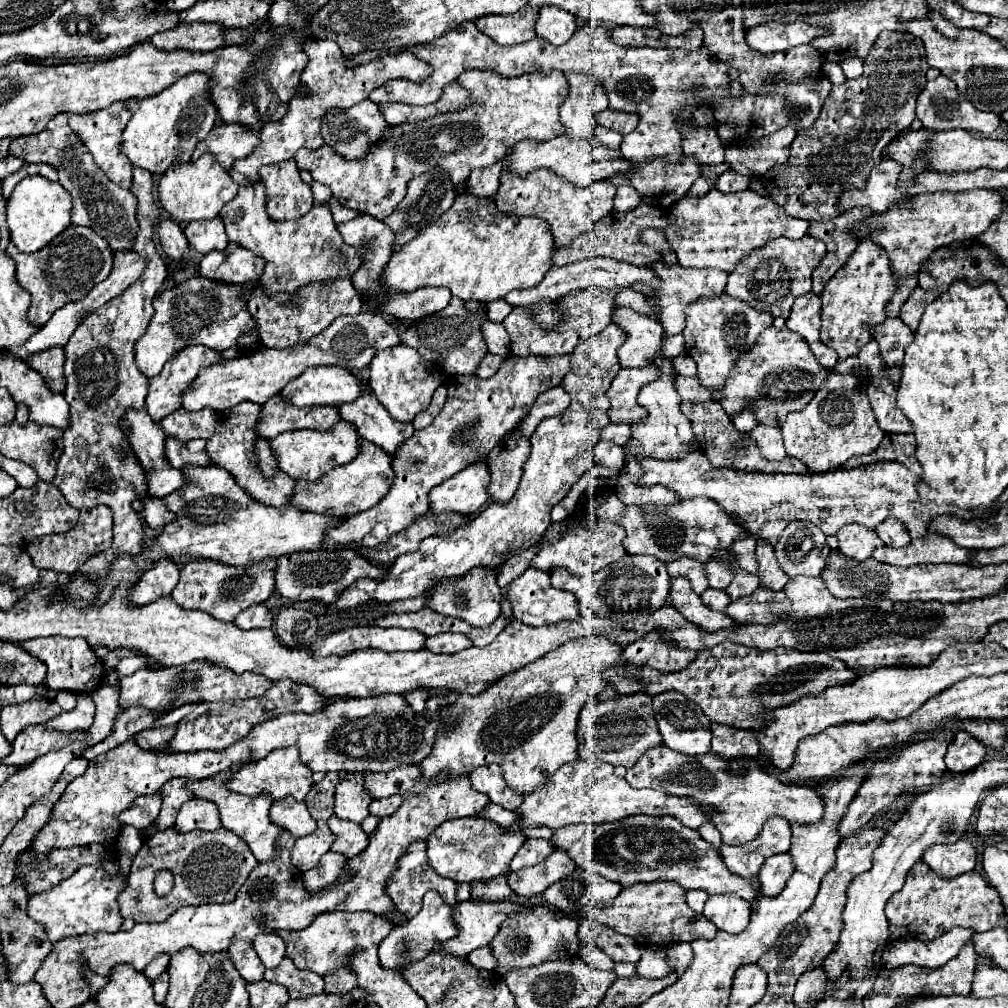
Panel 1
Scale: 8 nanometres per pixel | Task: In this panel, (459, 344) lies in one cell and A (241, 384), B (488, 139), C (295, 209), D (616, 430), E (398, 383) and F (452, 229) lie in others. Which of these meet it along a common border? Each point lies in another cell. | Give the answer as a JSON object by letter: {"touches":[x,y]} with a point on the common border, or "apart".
{"A":{"touches":[395,329]},"B":"apart","C":"apart","D":"apart","E":{"touches":[423,358]},"F":{"touches":[459,298]}}

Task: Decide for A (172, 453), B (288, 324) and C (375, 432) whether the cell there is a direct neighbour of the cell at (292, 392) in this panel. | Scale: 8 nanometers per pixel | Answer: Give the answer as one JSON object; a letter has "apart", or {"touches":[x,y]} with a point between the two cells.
{"A":"apart","B":"apart","C":{"touches":[352,401]}}

